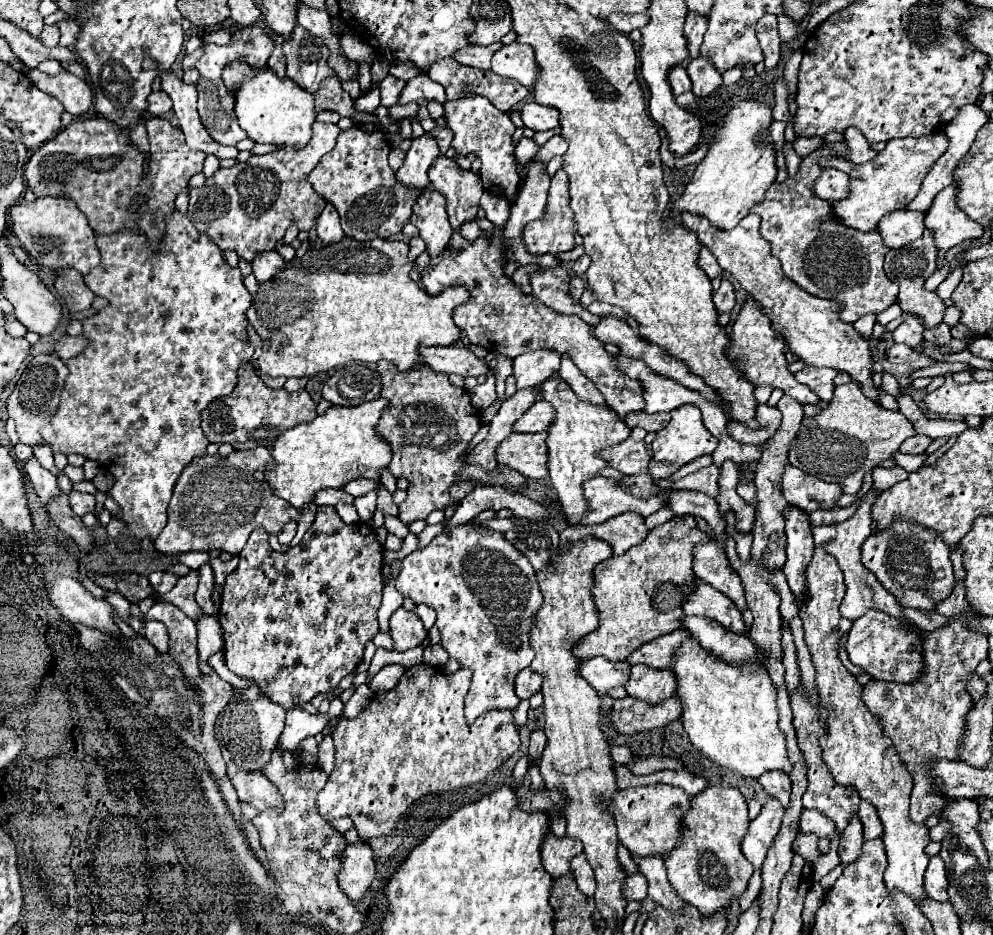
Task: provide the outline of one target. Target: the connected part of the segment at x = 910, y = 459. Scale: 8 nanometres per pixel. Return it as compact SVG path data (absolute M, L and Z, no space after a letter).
M896 452L894 460L896 460L896 464L898 464L898 466L902 466L904 470L908 470L908 472L914 472L914 470L918 470L918 468L924 464L924 460L926 460L926 454L920 454L920 456L908 456L908 454Z

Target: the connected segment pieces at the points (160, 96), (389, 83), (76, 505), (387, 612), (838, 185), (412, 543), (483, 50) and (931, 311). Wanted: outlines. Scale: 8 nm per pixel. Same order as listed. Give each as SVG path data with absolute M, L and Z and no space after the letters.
M160 90L160 92L152 92L152 94L148 96L146 114L150 114L150 116L162 116L162 114L166 114L170 108L172 108L172 100L168 98L166 92Z
M392 75L385 77L380 83L381 105L390 107L398 103L399 95L406 82Z
M70 492L70 506L74 510L76 516L84 516L88 512L94 512L96 500L92 494L84 494L84 492Z
M394 582L386 584L386 588L384 588L384 596L382 596L382 601L378 610L380 632L388 634L390 628L390 617L402 606L402 600L404 600L404 598L400 596L400 592L396 592Z
M826 168L820 176L820 182L814 184L814 194L828 202L838 202L838 200L848 198L848 194L850 194L848 174L840 172L836 168Z
M408 534L406 538L404 538L404 546L398 550L398 552L390 552L390 550L386 550L386 556L384 556L384 560L386 562L390 562L390 560L402 560L406 554L410 554L412 550L416 550L418 548L418 534Z
M496 42L492 46L472 46L472 48L464 48L464 52L460 52L460 56L456 56L456 60L464 66L472 66L478 70L488 72L490 70L490 58L494 56L494 52L498 52L504 44Z
M926 228L924 236L920 240L916 240L914 244L908 244L908 246L898 248L898 250L890 250L886 256L884 268L886 268L886 276L892 282L900 284L900 294L898 294L900 308L904 312L912 312L912 314L918 314L920 318L924 318L926 328L938 328L942 324L946 306L936 292L930 292L924 288L926 278L932 276L932 272L936 272L936 268L938 268L938 248L934 242L934 232Z

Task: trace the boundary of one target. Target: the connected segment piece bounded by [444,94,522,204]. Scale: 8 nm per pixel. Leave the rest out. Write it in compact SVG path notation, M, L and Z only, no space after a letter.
M478 94L444 102L444 110L446 110L448 128L454 132L452 146L460 154L470 154L472 152L472 154L480 156L482 158L480 176L482 176L484 188L486 190L496 190L510 204L514 204L514 200L520 194L520 182L522 180L520 180L520 174L516 170L516 158L514 158L512 134L514 134L516 126L512 124L508 112L500 112L496 106L490 104L488 98L478 96Z

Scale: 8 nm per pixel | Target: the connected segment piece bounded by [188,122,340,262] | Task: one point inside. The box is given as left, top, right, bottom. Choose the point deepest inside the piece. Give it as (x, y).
(247, 208)

